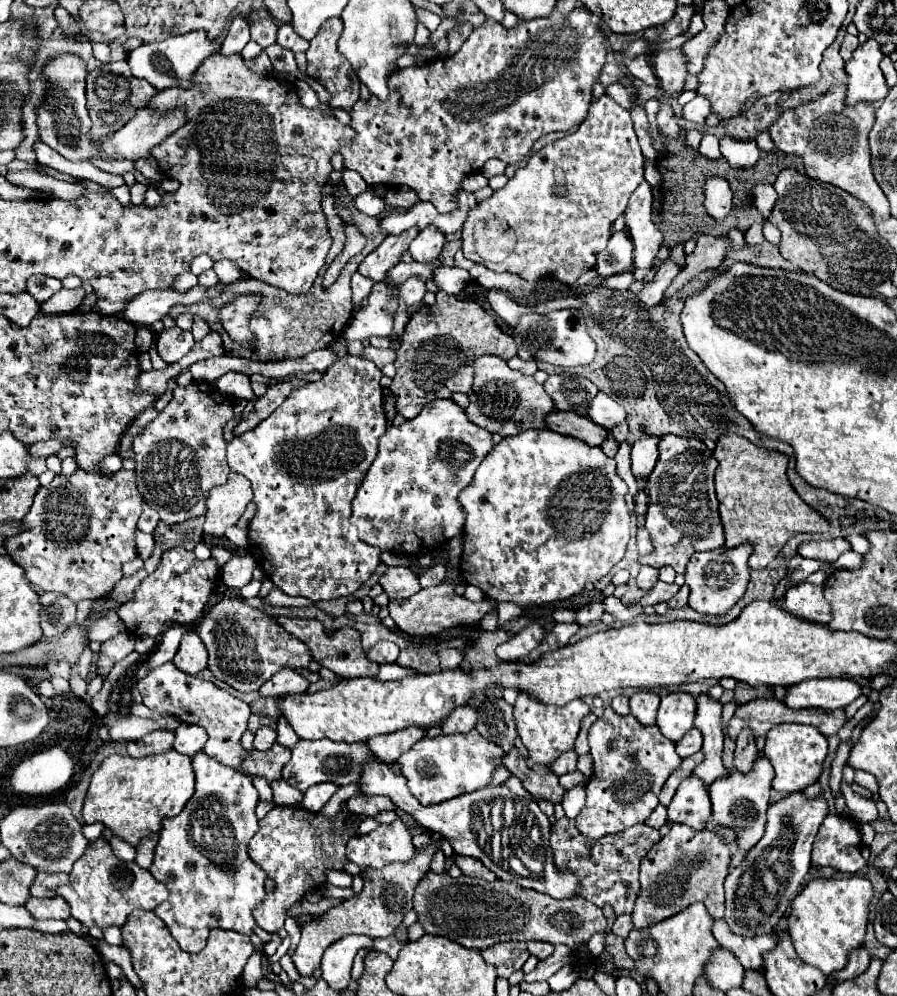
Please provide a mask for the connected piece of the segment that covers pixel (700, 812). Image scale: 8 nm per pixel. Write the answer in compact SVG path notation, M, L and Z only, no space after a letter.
M687 777L681 783L681 789L677 789L669 811L669 823L681 823L695 831L705 829L707 819L711 817L711 801L707 787L697 777Z

